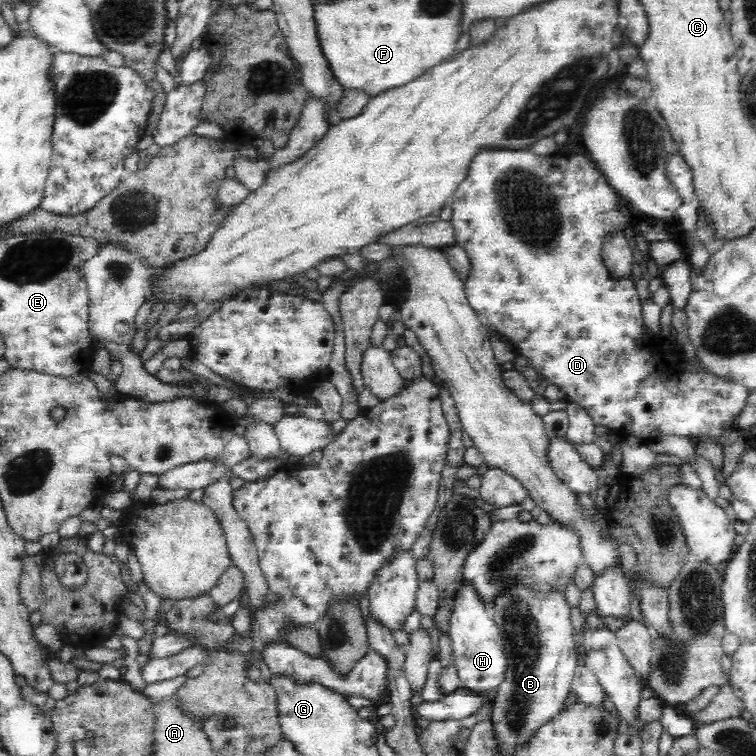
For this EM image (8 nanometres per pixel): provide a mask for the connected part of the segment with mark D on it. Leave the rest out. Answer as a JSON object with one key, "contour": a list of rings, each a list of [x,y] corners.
{"contour":[[[530,148],[524,150],[489,150],[482,151],[476,154],[472,159],[468,177],[458,185],[458,188],[454,191],[454,194],[451,194],[452,198],[452,216],[451,223],[454,227],[455,234],[455,242],[460,246],[464,247],[464,250],[467,250],[468,258],[470,259],[471,269],[468,278],[466,279],[465,285],[465,293],[468,299],[468,302],[471,304],[471,307],[477,312],[478,316],[481,317],[484,321],[488,322],[493,326],[494,330],[499,335],[503,335],[507,338],[508,342],[512,344],[514,349],[516,350],[518,355],[526,356],[526,359],[530,360],[530,364],[538,371],[540,376],[545,379],[549,384],[556,385],[560,391],[563,393],[564,398],[567,403],[576,404],[581,408],[586,410],[586,413],[592,418],[595,426],[606,426],[606,428],[612,430],[613,432],[620,431],[624,429],[633,435],[634,437],[638,437],[643,441],[650,441],[655,439],[655,437],[663,435],[663,436],[682,436],[683,438],[688,438],[695,443],[700,441],[700,436],[706,436],[706,438],[710,438],[712,442],[716,442],[721,446],[725,446],[729,440],[724,439],[724,436],[727,436],[734,427],[734,420],[736,417],[742,412],[743,408],[747,406],[746,400],[750,395],[750,389],[748,387],[742,385],[742,383],[736,383],[734,381],[728,381],[728,379],[724,379],[718,374],[714,374],[699,361],[698,364],[690,364],[690,360],[688,362],[686,359],[681,359],[678,354],[682,355],[684,358],[684,353],[681,349],[681,346],[678,347],[669,347],[670,342],[668,339],[664,339],[663,336],[658,335],[653,339],[652,335],[648,335],[646,333],[647,329],[644,327],[644,322],[642,321],[642,304],[640,303],[640,298],[636,293],[635,285],[632,282],[628,282],[622,280],[620,278],[613,278],[611,276],[611,272],[607,269],[607,266],[604,264],[602,254],[602,242],[604,242],[604,236],[608,232],[612,230],[621,230],[626,228],[631,223],[631,217],[624,215],[619,209],[619,205],[617,204],[617,192],[608,184],[605,176],[600,172],[600,170],[595,166],[595,164],[591,161],[590,156],[585,152],[578,153],[577,155],[565,156],[564,154],[557,153],[551,155],[536,155],[533,151],[530,151]]]}

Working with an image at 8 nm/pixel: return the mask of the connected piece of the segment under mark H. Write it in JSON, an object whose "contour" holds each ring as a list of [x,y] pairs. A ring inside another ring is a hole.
{"contour":[[[462,580],[462,584],[456,588],[456,594],[452,596],[448,635],[461,687],[471,692],[493,694],[504,682],[507,657],[489,605],[480,598],[474,585],[465,580]]]}

